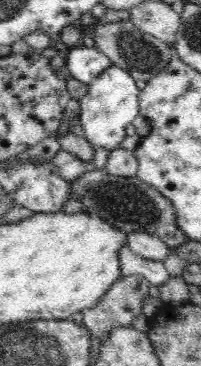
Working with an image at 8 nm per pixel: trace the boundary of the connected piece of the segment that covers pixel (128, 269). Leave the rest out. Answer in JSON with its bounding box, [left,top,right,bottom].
[118,245,170,287]

